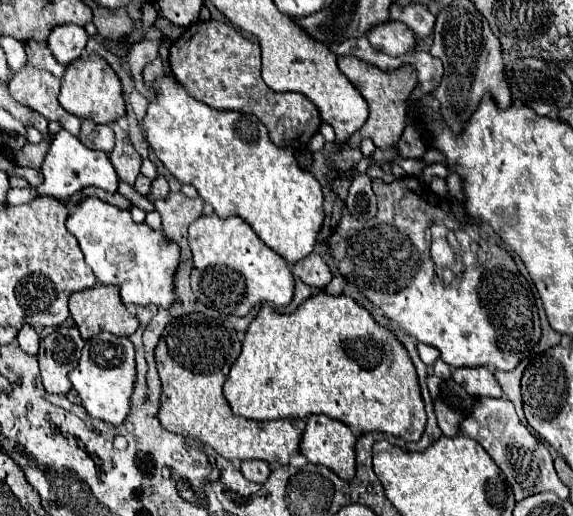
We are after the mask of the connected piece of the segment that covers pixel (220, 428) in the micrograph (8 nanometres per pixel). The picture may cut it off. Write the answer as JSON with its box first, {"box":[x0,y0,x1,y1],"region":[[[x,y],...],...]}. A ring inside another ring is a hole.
{"box":[154,313,302,465],"region":[[[190,313],[170,321],[154,351],[162,379],[158,419],[166,431],[210,445],[226,459],[280,459],[286,465],[298,451],[302,437],[300,419],[292,417],[260,423],[232,415],[222,395],[222,385],[238,355],[240,339],[230,321],[210,319],[202,313]]]}

